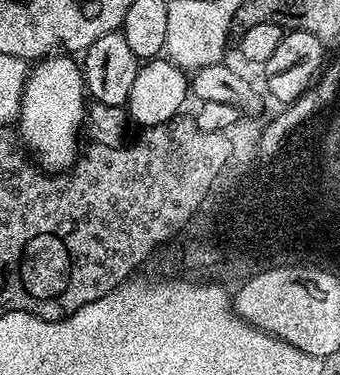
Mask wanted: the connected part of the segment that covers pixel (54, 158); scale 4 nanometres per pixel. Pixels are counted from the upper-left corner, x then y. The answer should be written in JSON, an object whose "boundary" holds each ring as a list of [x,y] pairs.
{"boundary":[[[47,56],[37,63],[38,66],[29,71],[26,87],[22,93],[22,109],[18,112],[18,117],[16,119],[16,133],[22,140],[22,145],[26,147],[27,151],[32,155],[33,161],[37,162],[39,167],[46,172],[66,172],[69,171],[70,167],[74,165],[76,159],[80,154],[80,146],[78,150],[78,126],[80,130],[80,123],[84,118],[84,105],[82,106],[82,98],[84,99],[84,83],[82,80],[82,67],[77,61],[73,62],[73,57],[70,56]]]}

